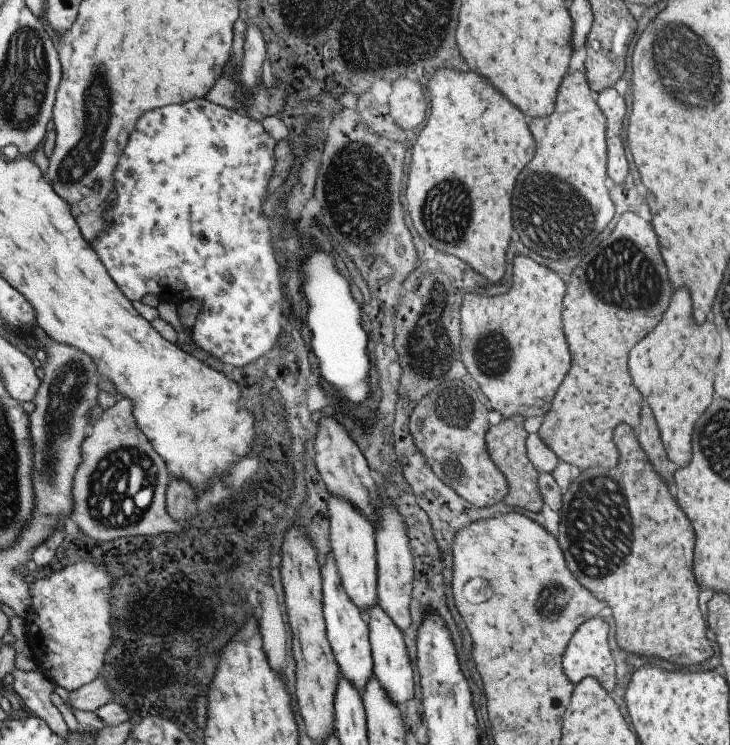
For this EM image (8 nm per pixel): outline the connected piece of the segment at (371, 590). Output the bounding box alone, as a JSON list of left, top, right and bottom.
[327,496,377,615]

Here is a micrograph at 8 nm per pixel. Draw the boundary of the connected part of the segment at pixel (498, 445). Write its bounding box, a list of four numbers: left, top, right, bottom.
[484,415,543,512]

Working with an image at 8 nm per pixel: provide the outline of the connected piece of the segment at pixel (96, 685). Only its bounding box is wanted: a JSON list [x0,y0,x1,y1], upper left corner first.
[67,677,112,712]

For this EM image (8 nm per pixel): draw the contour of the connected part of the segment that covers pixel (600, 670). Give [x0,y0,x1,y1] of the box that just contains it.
[560,617,619,693]

